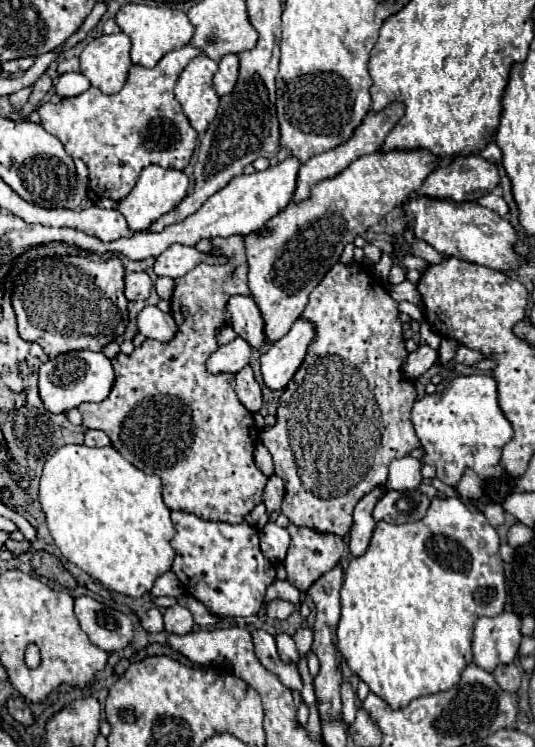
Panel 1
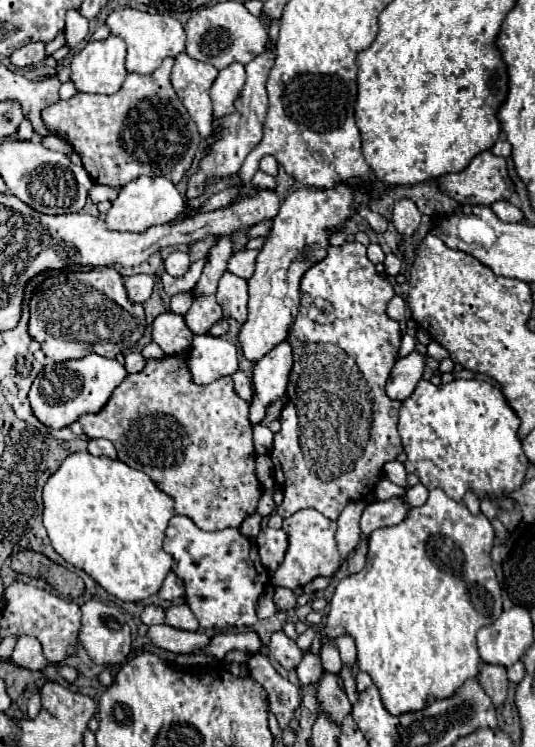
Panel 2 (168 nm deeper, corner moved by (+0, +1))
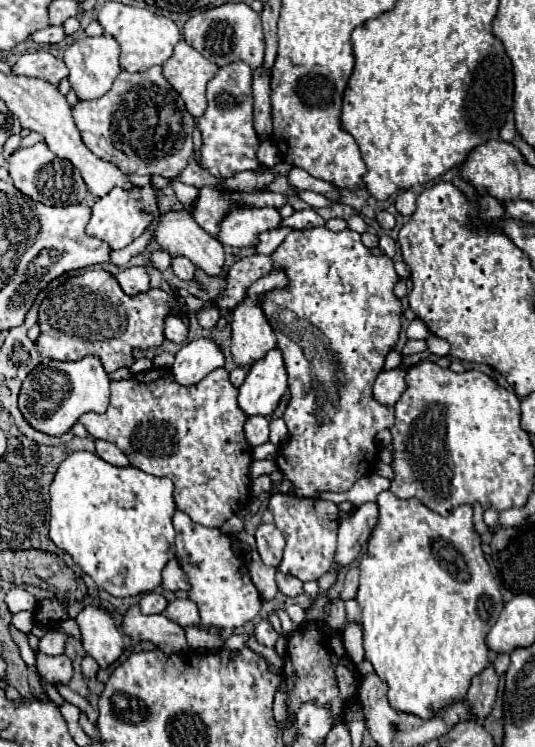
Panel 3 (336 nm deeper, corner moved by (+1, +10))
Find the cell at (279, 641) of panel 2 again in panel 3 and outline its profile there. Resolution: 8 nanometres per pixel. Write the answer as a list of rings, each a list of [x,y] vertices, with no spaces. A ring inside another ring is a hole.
[[[261,620],[261,622],[259,622],[259,626],[255,628],[255,636],[257,636],[257,640],[259,640],[261,644],[265,644],[265,646],[273,648],[273,646],[275,646],[275,642],[277,642],[277,638],[279,638],[281,634],[279,634],[279,632],[275,632],[275,628],[271,626],[271,622],[269,622],[269,620]]]

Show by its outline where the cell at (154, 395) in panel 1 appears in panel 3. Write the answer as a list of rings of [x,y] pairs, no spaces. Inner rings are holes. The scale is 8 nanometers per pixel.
[[[151,368],[147,372],[141,372],[141,374],[135,374],[133,378],[127,378],[127,380],[117,380],[117,382],[111,382],[111,402],[109,402],[109,408],[107,412],[103,414],[95,414],[95,412],[87,412],[79,418],[79,422],[87,428],[87,432],[93,436],[93,438],[99,438],[99,440],[109,440],[113,442],[127,458],[129,458],[129,464],[147,472],[147,474],[153,474],[153,476],[167,476],[173,480],[175,484],[175,492],[173,492],[173,498],[175,498],[175,506],[183,512],[187,512],[191,516],[193,522],[197,524],[203,524],[203,526],[215,526],[215,528],[221,528],[223,522],[227,522],[233,514],[237,514],[243,506],[249,504],[251,500],[251,476],[249,476],[249,466],[253,462],[253,448],[249,446],[247,438],[245,438],[245,422],[247,422],[247,414],[237,406],[237,388],[229,382],[229,372],[225,368],[217,368],[213,370],[209,376],[205,376],[201,382],[193,384],[193,386],[181,386],[175,378],[173,378],[173,372],[169,368]]]

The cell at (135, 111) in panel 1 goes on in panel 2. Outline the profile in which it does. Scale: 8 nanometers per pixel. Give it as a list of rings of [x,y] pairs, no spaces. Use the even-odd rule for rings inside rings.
[[[168,57],[152,75],[130,73],[114,95],[76,93],[68,101],[46,107],[42,119],[54,131],[66,131],[96,183],[120,187],[142,175],[162,175],[178,185],[192,165],[200,133],[170,85],[172,65],[174,59]]]

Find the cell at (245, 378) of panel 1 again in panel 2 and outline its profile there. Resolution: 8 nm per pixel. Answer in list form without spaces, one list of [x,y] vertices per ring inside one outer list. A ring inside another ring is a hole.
[[[236,371],[236,373],[232,375],[232,379],[234,379],[234,391],[236,391],[242,399],[250,401],[250,395],[252,395],[252,383],[250,383],[250,379],[248,379],[242,371]]]

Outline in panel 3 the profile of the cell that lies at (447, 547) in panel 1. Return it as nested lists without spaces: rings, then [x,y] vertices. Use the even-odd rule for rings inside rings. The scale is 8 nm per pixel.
[[[385,490],[379,494],[377,498],[379,504],[379,522],[369,538],[367,544],[367,554],[361,558],[359,568],[361,568],[361,576],[359,576],[359,588],[355,594],[355,600],[361,608],[361,628],[363,628],[363,642],[365,642],[365,660],[369,660],[375,668],[375,674],[387,684],[387,698],[391,708],[399,710],[399,712],[407,712],[407,714],[415,714],[421,718],[431,718],[435,714],[437,708],[453,702],[453,700],[463,700],[467,690],[469,690],[469,682],[473,676],[481,674],[487,666],[489,666],[489,658],[487,658],[487,646],[485,646],[485,636],[491,630],[493,622],[497,622],[501,608],[503,608],[503,600],[501,600],[501,590],[497,580],[493,578],[489,564],[483,556],[481,550],[481,536],[475,530],[473,524],[473,508],[471,506],[459,506],[455,508],[449,516],[441,516],[433,510],[429,510],[423,502],[419,502],[417,498],[411,500],[401,500],[397,498],[390,490]]]

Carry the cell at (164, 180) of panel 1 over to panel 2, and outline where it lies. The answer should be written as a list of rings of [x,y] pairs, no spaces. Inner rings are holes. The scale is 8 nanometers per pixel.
[[[138,177],[136,181],[130,181],[120,195],[112,201],[112,207],[108,209],[104,221],[110,231],[132,231],[132,233],[144,233],[148,227],[164,225],[174,221],[182,209],[186,207],[182,195],[178,193],[176,185],[168,181],[166,177]]]

